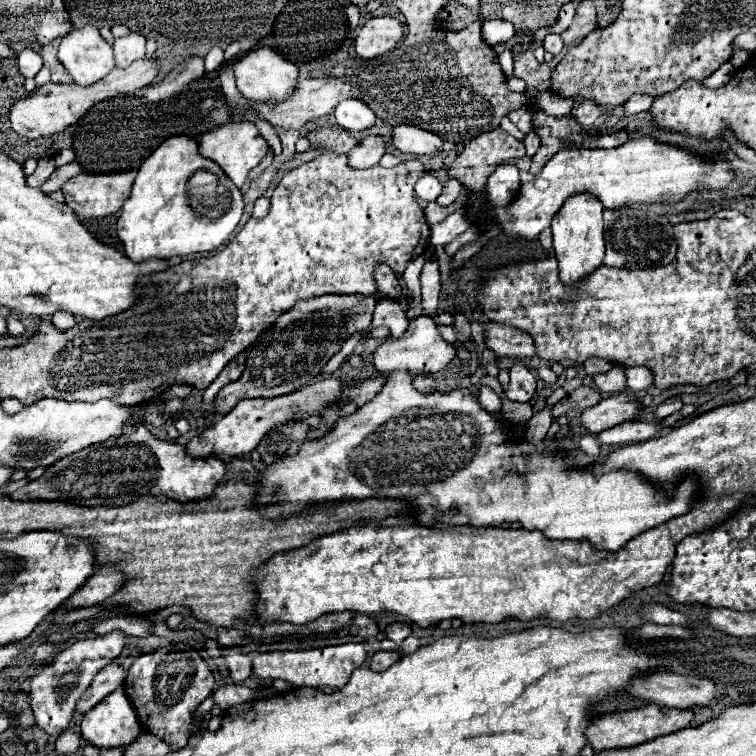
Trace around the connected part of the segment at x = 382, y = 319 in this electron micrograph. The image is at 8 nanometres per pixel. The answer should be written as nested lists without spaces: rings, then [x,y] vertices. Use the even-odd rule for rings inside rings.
[[[377,296],[377,306],[375,306],[375,314],[373,320],[369,324],[369,328],[365,330],[365,334],[369,334],[371,330],[379,328],[379,326],[387,326],[391,328],[391,336],[401,336],[405,334],[409,320],[405,316],[403,304],[395,304],[393,298],[387,296]]]

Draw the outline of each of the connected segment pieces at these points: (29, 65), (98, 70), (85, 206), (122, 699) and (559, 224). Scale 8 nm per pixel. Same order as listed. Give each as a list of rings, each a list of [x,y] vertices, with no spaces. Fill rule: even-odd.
[[[25,50],[17,56],[17,62],[19,62],[19,72],[25,76],[25,78],[33,78],[41,66],[43,66],[43,56],[35,50]]]
[[[95,26],[71,30],[59,46],[59,60],[81,86],[91,86],[115,68],[113,48],[101,38]]]
[[[137,170],[113,174],[87,174],[71,178],[63,186],[65,202],[81,218],[103,218],[121,210],[129,198]]]
[[[123,688],[109,694],[83,716],[81,734],[97,748],[123,748],[135,742],[141,726]]]
[[[573,194],[565,200],[551,222],[552,245],[559,260],[561,280],[571,284],[593,272],[605,256],[603,240],[603,204],[593,194]]]

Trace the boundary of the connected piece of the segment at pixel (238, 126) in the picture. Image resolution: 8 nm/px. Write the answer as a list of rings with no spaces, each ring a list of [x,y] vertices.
[[[231,120],[227,124],[215,126],[211,130],[207,130],[201,138],[199,138],[199,154],[217,162],[223,172],[237,184],[237,188],[241,188],[245,184],[245,178],[249,174],[251,168],[255,168],[267,154],[267,142],[265,138],[259,134],[257,126],[249,120]]]

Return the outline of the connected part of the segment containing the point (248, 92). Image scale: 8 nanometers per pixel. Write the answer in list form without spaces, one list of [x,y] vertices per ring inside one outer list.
[[[257,46],[245,56],[237,58],[233,62],[233,72],[235,72],[235,82],[239,92],[253,102],[267,102],[267,100],[285,100],[289,92],[295,88],[295,76],[297,76],[297,66],[289,60],[285,60],[279,52],[275,52],[271,46]]]

